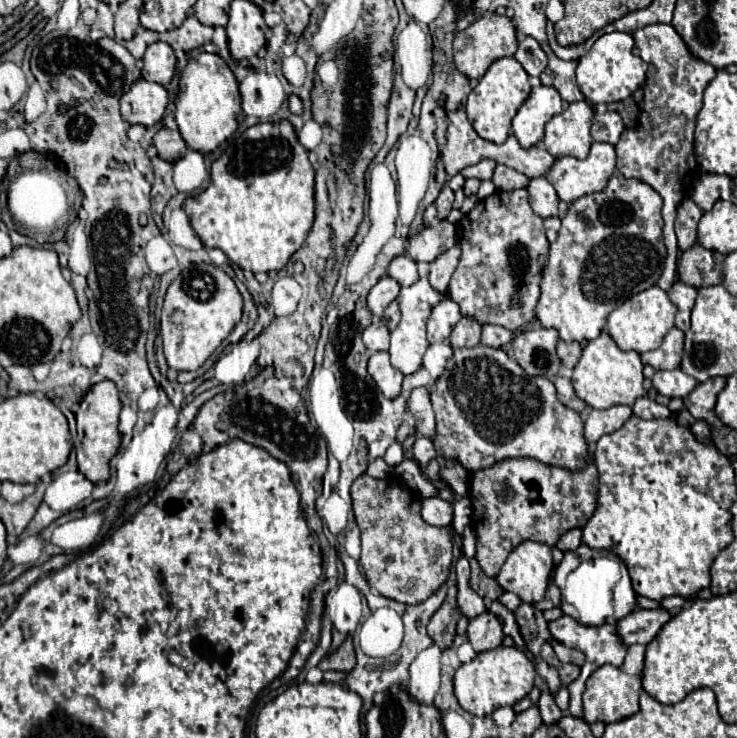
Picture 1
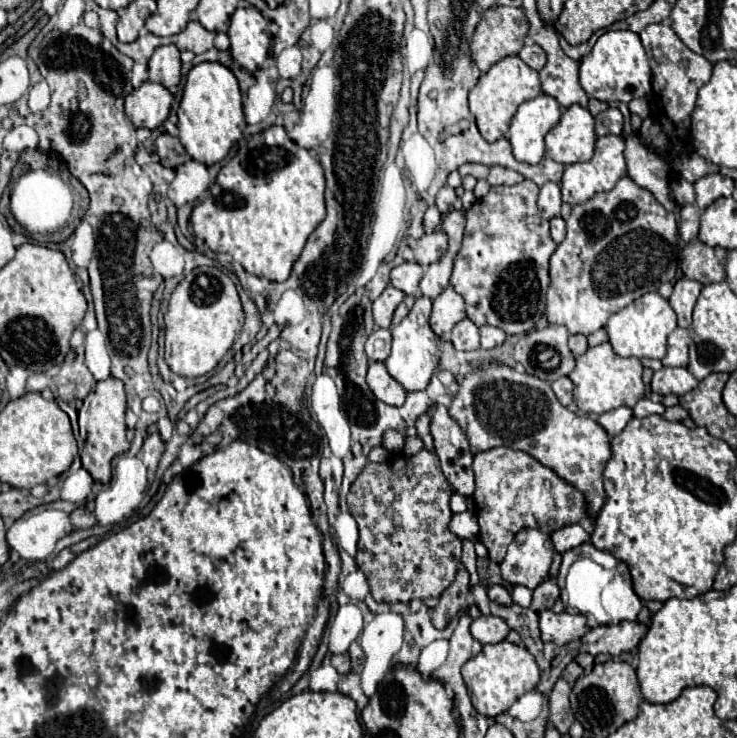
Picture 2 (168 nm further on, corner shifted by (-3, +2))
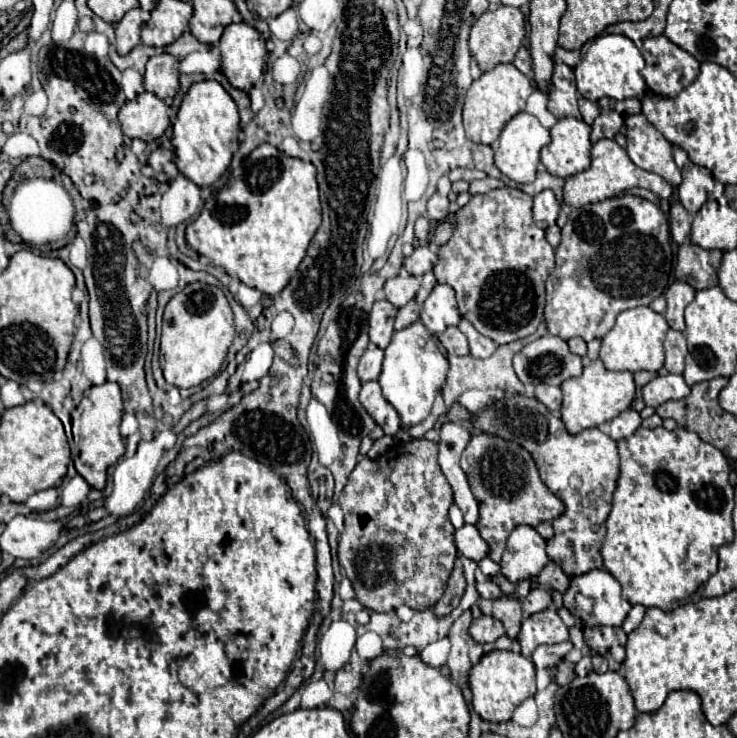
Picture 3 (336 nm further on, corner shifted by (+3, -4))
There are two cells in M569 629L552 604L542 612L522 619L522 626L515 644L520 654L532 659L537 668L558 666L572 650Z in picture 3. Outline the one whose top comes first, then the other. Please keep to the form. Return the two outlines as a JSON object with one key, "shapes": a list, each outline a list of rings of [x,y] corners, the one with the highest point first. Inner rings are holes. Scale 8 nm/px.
{"shapes":[[[[552,604],[546,610],[522,619],[515,644],[520,654],[532,659],[532,653],[537,647],[569,641],[569,636],[569,629],[559,617],[558,609]]],[[[564,641],[559,644],[541,645],[532,653],[532,662],[537,668],[558,666],[572,650],[572,642]]]]}

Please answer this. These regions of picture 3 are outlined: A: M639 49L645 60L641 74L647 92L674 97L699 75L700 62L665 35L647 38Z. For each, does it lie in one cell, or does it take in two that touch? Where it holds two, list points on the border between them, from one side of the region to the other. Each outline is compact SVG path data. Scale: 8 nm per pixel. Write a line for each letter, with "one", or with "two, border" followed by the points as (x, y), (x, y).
A: one

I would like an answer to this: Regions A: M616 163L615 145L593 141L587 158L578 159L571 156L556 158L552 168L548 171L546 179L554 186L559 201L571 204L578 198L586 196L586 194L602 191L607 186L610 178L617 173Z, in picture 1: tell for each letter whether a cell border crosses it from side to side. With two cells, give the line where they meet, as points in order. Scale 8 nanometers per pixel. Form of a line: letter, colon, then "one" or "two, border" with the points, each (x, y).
A: one

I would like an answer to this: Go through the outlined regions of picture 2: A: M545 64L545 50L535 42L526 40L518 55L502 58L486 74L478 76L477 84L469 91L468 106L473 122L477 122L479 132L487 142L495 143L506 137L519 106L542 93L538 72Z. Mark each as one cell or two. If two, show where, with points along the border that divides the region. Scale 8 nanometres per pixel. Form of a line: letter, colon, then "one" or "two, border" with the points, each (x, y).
A: two, border (517, 55), (527, 64), (537, 73)

